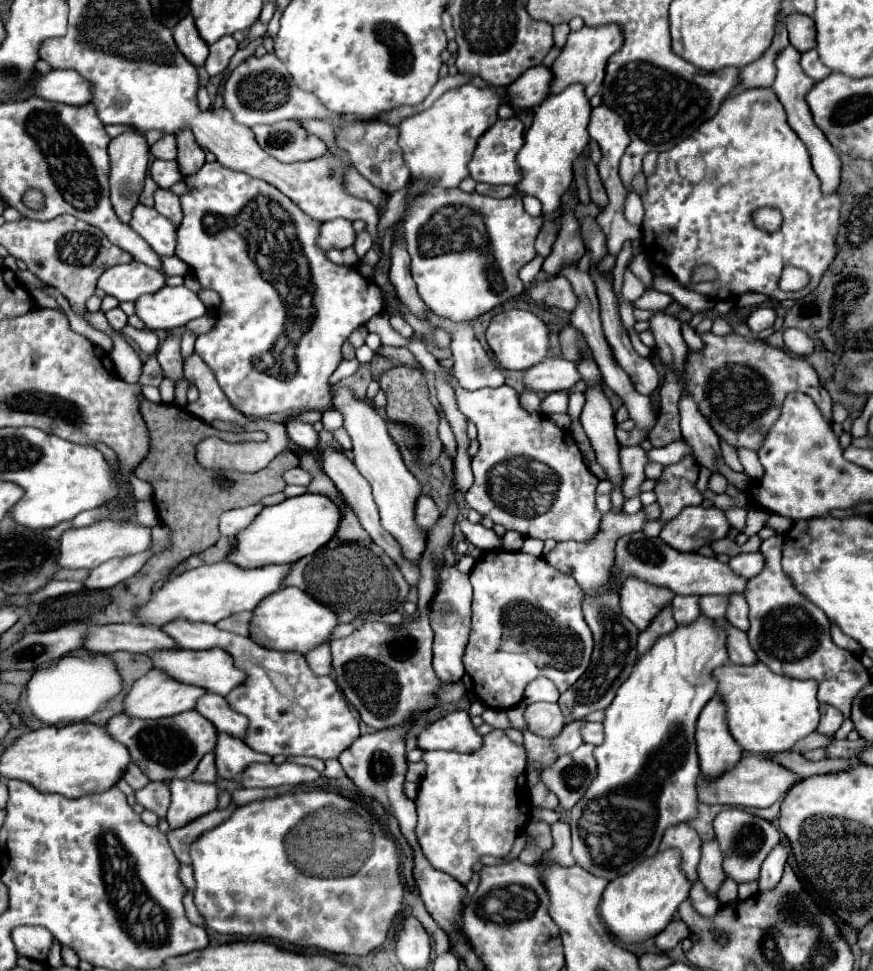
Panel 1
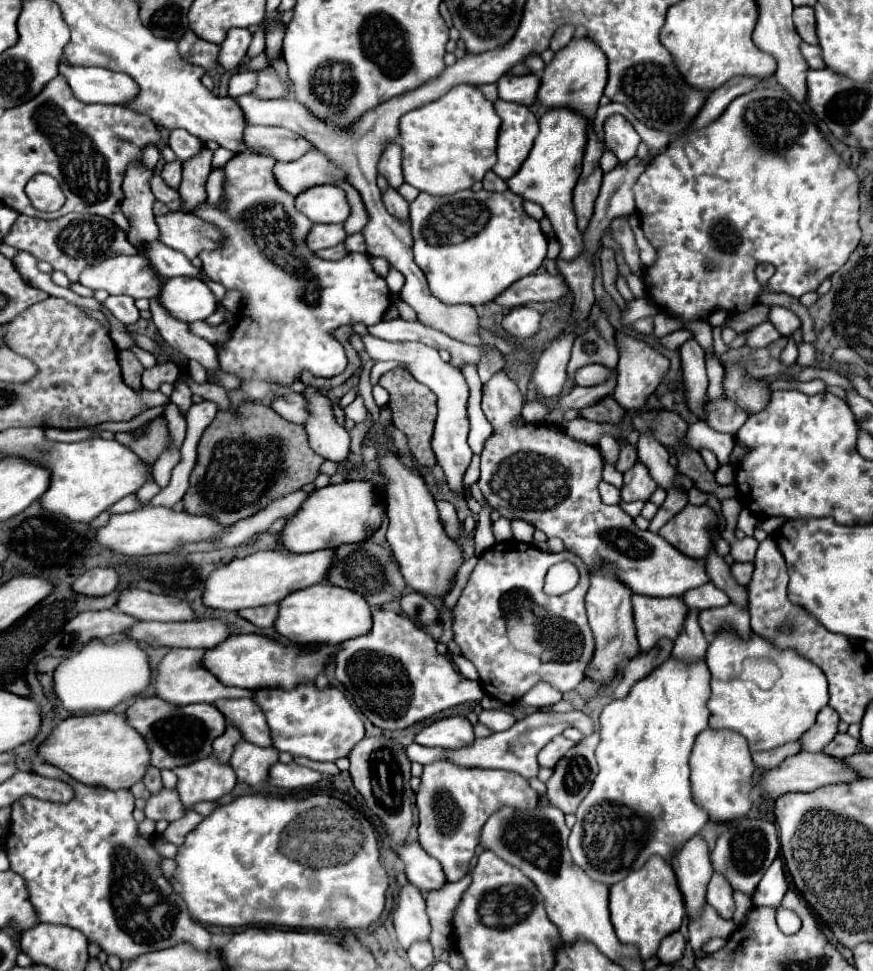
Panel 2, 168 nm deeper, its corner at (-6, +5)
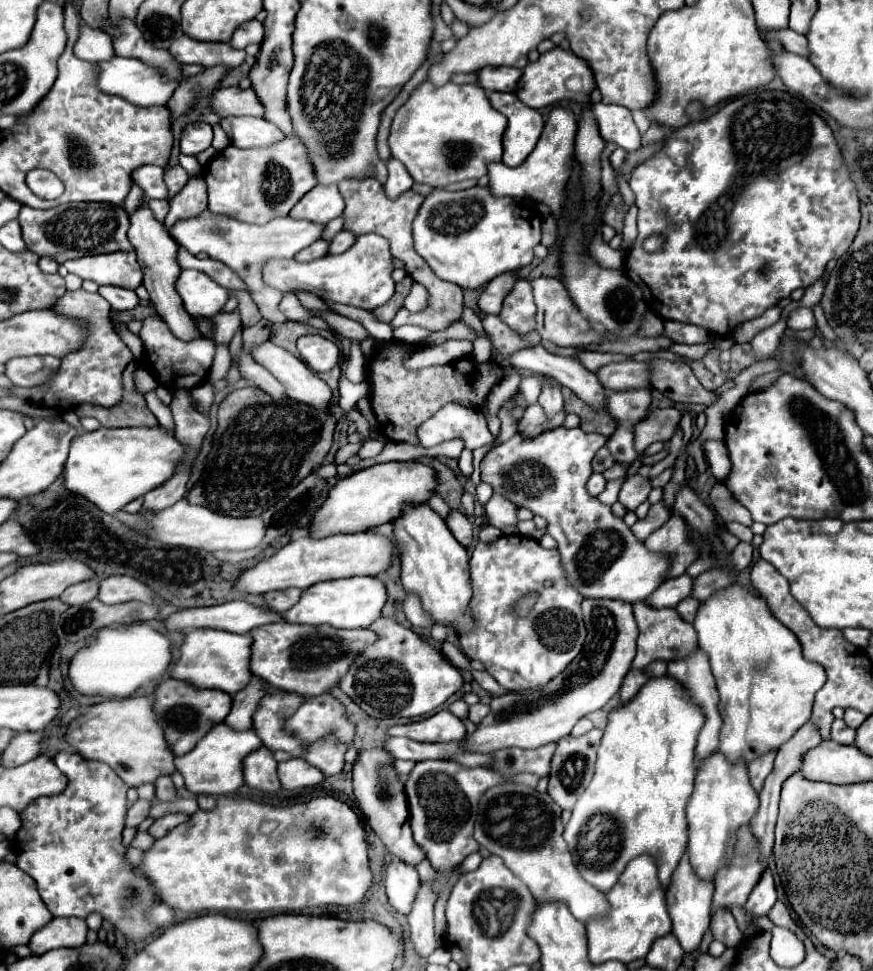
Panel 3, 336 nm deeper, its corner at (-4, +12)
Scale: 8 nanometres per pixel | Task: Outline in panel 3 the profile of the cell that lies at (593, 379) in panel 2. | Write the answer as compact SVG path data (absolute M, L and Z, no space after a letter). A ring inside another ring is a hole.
M625 361L625 363L609 363L599 369L597 377L607 387L607 391L629 391L629 389L653 389L651 381L651 367L647 363Z

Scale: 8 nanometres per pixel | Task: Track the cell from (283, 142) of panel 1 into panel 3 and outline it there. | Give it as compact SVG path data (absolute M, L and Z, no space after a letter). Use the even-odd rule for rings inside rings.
M229 117L227 133L235 147L265 147L285 139L285 135L269 121L261 117Z

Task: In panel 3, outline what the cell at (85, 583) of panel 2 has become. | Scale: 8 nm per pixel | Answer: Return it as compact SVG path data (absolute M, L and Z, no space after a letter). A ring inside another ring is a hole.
M91 579L91 581L83 581L83 583L75 583L75 585L69 585L63 595L61 595L61 601L65 605L85 605L89 603L91 599L97 597L97 591L99 591L99 581L97 579Z

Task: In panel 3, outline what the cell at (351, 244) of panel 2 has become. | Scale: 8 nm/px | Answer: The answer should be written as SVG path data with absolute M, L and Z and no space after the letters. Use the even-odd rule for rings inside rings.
M341 231L341 233L337 233L337 235L333 237L333 241L331 241L331 245L329 245L329 255L343 253L343 251L347 251L353 243L355 243L353 233L349 233L349 231Z

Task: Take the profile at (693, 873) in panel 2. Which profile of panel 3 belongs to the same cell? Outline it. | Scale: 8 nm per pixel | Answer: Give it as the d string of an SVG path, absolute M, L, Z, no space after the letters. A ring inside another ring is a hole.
M687 855L681 859L679 867L673 873L673 883L667 889L667 911L673 923L671 933L677 937L677 941L681 943L683 951L689 955L693 951L699 949L703 935L709 929L711 923L711 897L713 897L713 883L711 881L701 881L697 879L697 875L693 873L693 867L687 861Z

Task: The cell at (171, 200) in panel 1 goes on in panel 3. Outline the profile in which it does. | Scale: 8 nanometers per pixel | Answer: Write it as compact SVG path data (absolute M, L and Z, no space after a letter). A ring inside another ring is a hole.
M141 165L131 173L133 183L137 183L147 199L167 199L167 187L163 181L163 167Z

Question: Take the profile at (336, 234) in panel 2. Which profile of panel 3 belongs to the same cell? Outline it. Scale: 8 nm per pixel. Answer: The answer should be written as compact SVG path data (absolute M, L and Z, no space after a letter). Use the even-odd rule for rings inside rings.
M203 211L199 217L179 221L171 231L171 237L183 245L189 253L207 253L209 257L223 261L233 271L239 273L239 277L251 287L251 297L261 309L261 315L273 323L285 323L289 321L283 313L279 313L277 305L283 297L283 293L275 291L267 283L263 283L263 265L273 259L291 259L295 253L299 253L303 247L309 247L313 241L321 239L323 225L309 223L309 221L293 221L291 217L277 217L269 221L267 225L249 225L235 221L231 217L213 215L211 211Z

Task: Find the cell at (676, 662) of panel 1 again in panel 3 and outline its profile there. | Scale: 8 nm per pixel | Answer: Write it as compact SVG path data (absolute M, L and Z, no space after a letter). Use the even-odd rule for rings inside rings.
M669 677L651 679L641 687L637 697L619 709L609 713L603 741L597 751L597 769L591 785L579 797L571 821L567 823L563 837L569 843L575 867L587 883L599 891L609 891L627 863L639 855L651 855L657 861L659 881L667 889L677 863L685 855L687 847L687 819L685 805L693 793L695 781L695 743L705 719L697 705L691 703L681 685Z

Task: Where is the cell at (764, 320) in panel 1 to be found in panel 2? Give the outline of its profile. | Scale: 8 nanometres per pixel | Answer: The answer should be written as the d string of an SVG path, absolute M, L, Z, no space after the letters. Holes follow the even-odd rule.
M783 306L769 308L769 322L781 332L781 336L791 336L801 326L801 320Z

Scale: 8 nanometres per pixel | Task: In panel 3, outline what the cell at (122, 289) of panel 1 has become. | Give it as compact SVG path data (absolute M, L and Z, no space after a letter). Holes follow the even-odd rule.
M117 251L107 255L91 255L65 263L69 273L81 279L91 279L99 285L117 285L135 289L143 281L141 267L135 259L135 251Z

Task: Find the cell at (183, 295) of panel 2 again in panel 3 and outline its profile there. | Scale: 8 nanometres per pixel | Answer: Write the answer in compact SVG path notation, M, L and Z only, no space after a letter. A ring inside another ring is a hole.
M185 269L179 275L177 291L185 309L193 317L213 317L221 313L223 305L229 301L229 289L221 287L209 279L209 275L195 269Z

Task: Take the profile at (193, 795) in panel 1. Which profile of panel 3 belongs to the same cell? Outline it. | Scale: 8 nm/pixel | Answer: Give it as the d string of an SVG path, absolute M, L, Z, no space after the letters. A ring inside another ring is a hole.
M225 721L217 723L203 735L203 739L185 755L175 759L177 771L185 777L185 787L195 795L231 795L243 785L243 759L263 747L263 741L255 733L253 727L245 731L235 731Z

